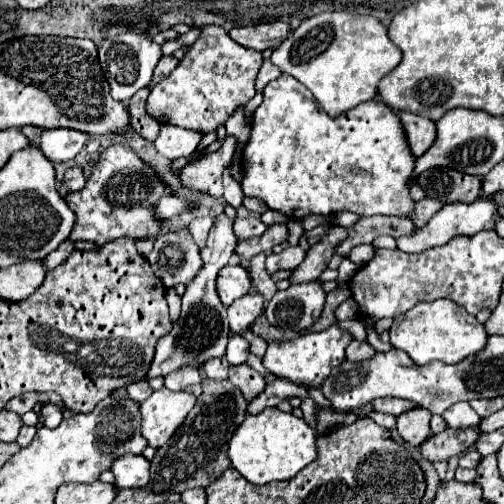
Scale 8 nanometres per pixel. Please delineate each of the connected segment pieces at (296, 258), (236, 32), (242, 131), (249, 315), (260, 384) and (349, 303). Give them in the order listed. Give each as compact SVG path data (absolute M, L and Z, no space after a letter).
M287 246L281 252L267 256L267 272L273 274L279 268L295 268L305 260L305 250L301 246Z
M267 22L267 24L257 24L257 26L241 26L229 30L229 36L239 42L245 48L253 50L267 50L267 48L277 48L287 36L289 36L289 24L285 22Z
M239 108L239 110L225 122L225 128L227 128L227 134L237 140L235 150L239 150L239 148L243 148L243 146L247 144L251 126L249 126L249 122L247 122L245 116L243 116L243 108Z
M257 292L245 294L229 306L229 328L233 332L243 332L259 314L263 314L263 296Z
M247 364L231 366L229 368L229 380L243 392L247 402L251 402L257 394L261 394L265 384L267 384L265 378L259 372L255 372L251 366L247 366Z
M347 298L347 300L337 308L335 314L337 314L337 320L353 320L353 318L357 318L359 310L357 310L355 300L353 300L353 298Z

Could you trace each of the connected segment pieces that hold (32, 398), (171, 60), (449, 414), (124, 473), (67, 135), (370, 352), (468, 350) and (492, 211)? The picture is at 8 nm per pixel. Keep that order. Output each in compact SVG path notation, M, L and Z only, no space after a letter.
M27 392L27 394L19 396L19 398L9 400L9 402L5 404L5 410L15 412L15 414L25 414L25 412L29 412L29 410L35 406L35 402L53 402L53 404L57 404L57 406L61 406L61 410L65 410L65 406L63 406L63 402L61 402L61 396L59 396L59 394L53 394L53 392L47 392L47 394Z
M163 56L155 68L155 74L153 74L153 80L149 86L155 86L157 82L161 82L163 78L166 78L177 66L177 58L175 56Z
M469 402L453 404L451 408L447 408L447 410L445 410L443 418L445 418L447 426L449 426L449 428L453 428L453 430L475 428L475 426L479 426L479 422L481 422L479 414L469 406Z
M125 454L111 466L119 488L139 488L149 482L149 462L143 456Z
M69 128L43 130L41 148L43 148L43 154L51 162L67 162L79 154L79 150L85 146L87 138L89 138L89 134L69 130Z
M351 338L345 354L347 354L349 362L361 362L361 360L369 360L369 356L375 356L377 352L369 342L361 342L361 340Z
M445 298L433 302L419 302L409 312L397 316L389 330L389 336L391 346L407 352L411 360L419 366L429 364L433 360L441 360L445 364L457 364L467 356L477 354L487 342L485 326L477 322L475 316L467 314L461 306Z
M479 196L475 202L471 204L465 204L465 202L455 202L455 204L447 204L443 206L437 216L433 216L423 228L415 228L415 232L411 234L405 234L405 236L399 236L397 238L397 248L403 250L403 252L423 252L427 248L433 248L433 246L443 246L447 244L449 240L453 240L455 236L471 236L471 234L477 234L481 230L489 230L493 228L495 224L495 218L497 218L497 206L487 200L485 196Z

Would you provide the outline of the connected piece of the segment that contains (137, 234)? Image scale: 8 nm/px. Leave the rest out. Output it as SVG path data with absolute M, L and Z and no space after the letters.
M113 144L101 152L85 188L65 196L67 206L77 216L77 226L69 238L73 242L91 240L97 244L105 244L121 236L133 240L155 238L159 234L159 220L153 216L153 206L163 194L171 194L171 190L159 182L155 172L141 158L131 148Z

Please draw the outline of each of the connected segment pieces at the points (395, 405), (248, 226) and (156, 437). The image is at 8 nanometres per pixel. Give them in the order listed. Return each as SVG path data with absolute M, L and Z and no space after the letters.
M379 398L373 402L373 408L377 412L385 412L385 414L393 414L393 416L399 416L401 412L407 412L415 406L417 404L411 404L411 400L403 400L403 398Z
M251 216L251 218L237 218L235 220L235 234L239 236L239 238L249 238L249 236L259 236L261 232L265 232L265 224L259 220L259 218L255 218L255 216Z
M161 388L153 392L139 406L141 436L149 442L149 446L161 448L183 424L185 416L193 406L195 396L185 390L173 392L169 388Z

